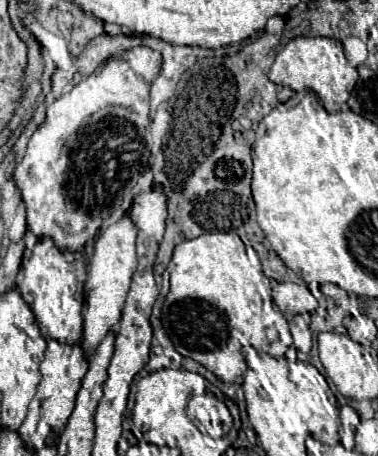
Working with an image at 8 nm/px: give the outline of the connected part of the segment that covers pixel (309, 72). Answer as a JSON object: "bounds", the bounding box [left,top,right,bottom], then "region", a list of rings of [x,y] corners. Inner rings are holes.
{"bounds":[269,36,357,114],"region":[[[297,36],[293,38],[275,58],[271,70],[269,70],[269,80],[281,86],[287,86],[295,92],[301,90],[313,90],[317,92],[317,96],[321,98],[321,104],[325,106],[325,110],[329,114],[341,109],[349,94],[355,88],[357,82],[357,70],[347,62],[345,52],[343,52],[343,44],[335,38],[327,38],[327,36],[315,36],[315,38],[307,38],[307,36]]]}

